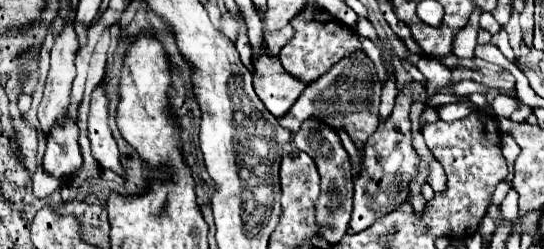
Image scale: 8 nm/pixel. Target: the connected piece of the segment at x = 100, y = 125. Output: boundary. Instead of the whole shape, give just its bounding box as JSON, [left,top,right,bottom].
[89,83,123,175]

